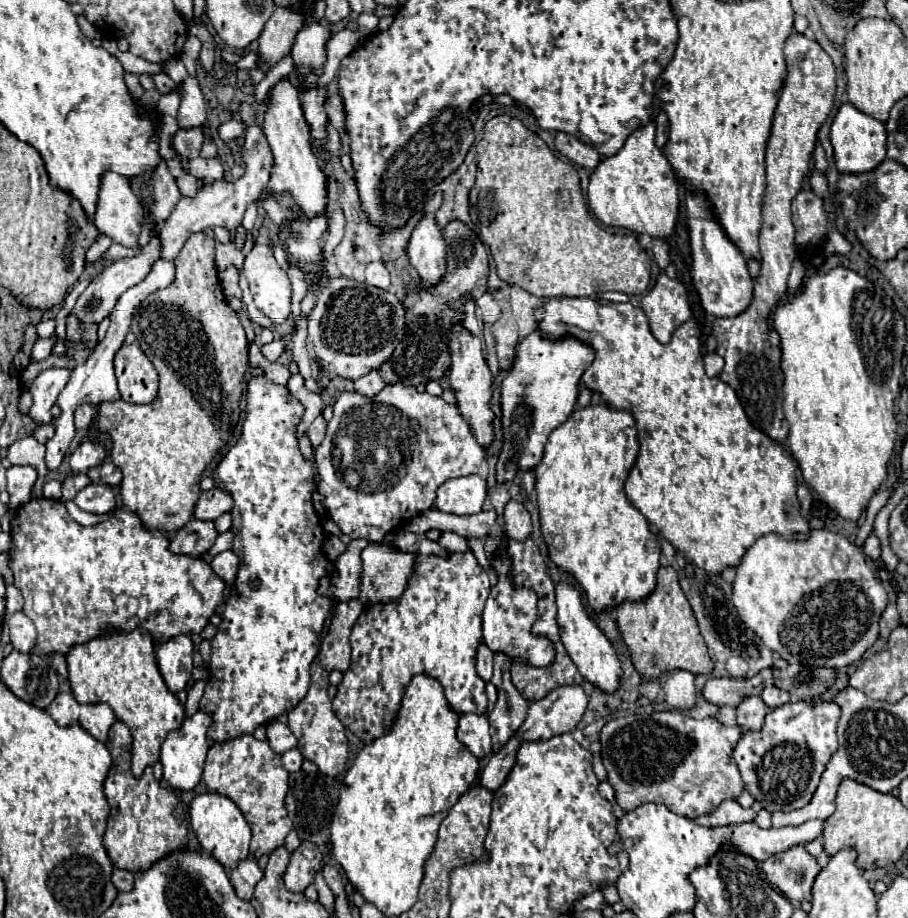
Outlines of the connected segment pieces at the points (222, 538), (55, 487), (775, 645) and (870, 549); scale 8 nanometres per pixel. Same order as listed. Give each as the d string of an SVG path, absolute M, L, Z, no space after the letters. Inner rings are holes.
M231 531L221 533L221 535L217 537L217 541L215 541L215 545L209 549L209 557L215 557L215 555L219 555L219 553L223 553L223 551L229 551L229 549L231 549L231 541L233 541L233 533L231 533Z
M56 480L46 482L42 493L43 497L47 499L60 499L62 495L61 483Z
M813 529L805 541L785 541L777 533L759 537L747 549L733 583L733 605L741 621L753 629L771 651L779 653L781 659L809 667L841 669L859 661L879 637L879 619L887 607L887 599L887 591L865 563L861 547L827 529Z
M873 533L867 537L867 541L865 541L865 545L863 545L863 551L865 551L877 565L881 565L881 559L879 559L879 539L877 539Z

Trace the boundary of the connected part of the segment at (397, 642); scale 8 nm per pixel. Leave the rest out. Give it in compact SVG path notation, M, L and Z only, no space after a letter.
M471 549L463 553L447 553L447 557L419 555L415 559L415 573L407 581L403 595L391 603L367 605L351 631L351 667L343 673L341 687L337 687L337 695L333 699L333 711L339 721L365 743L381 737L399 709L399 701L409 679L417 673L435 677L443 685L449 705L459 715L485 713L485 681L475 671L475 655L481 645L481 613L489 597L489 589L489 575L477 563Z

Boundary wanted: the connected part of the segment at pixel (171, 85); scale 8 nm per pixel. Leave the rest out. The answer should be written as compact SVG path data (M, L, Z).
M157 73L151 76L155 79L155 85L157 85L159 93L169 93L169 91L173 91L173 89L177 87L177 85L163 73Z

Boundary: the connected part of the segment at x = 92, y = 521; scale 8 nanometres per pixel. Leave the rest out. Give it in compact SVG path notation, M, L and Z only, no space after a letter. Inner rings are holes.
M65 501L65 505L67 505L67 509L69 509L69 515L71 515L77 523L81 523L81 525L97 525L97 523L101 523L103 519L109 517L109 515L93 515L93 513L85 513L85 511L81 511L73 501Z

